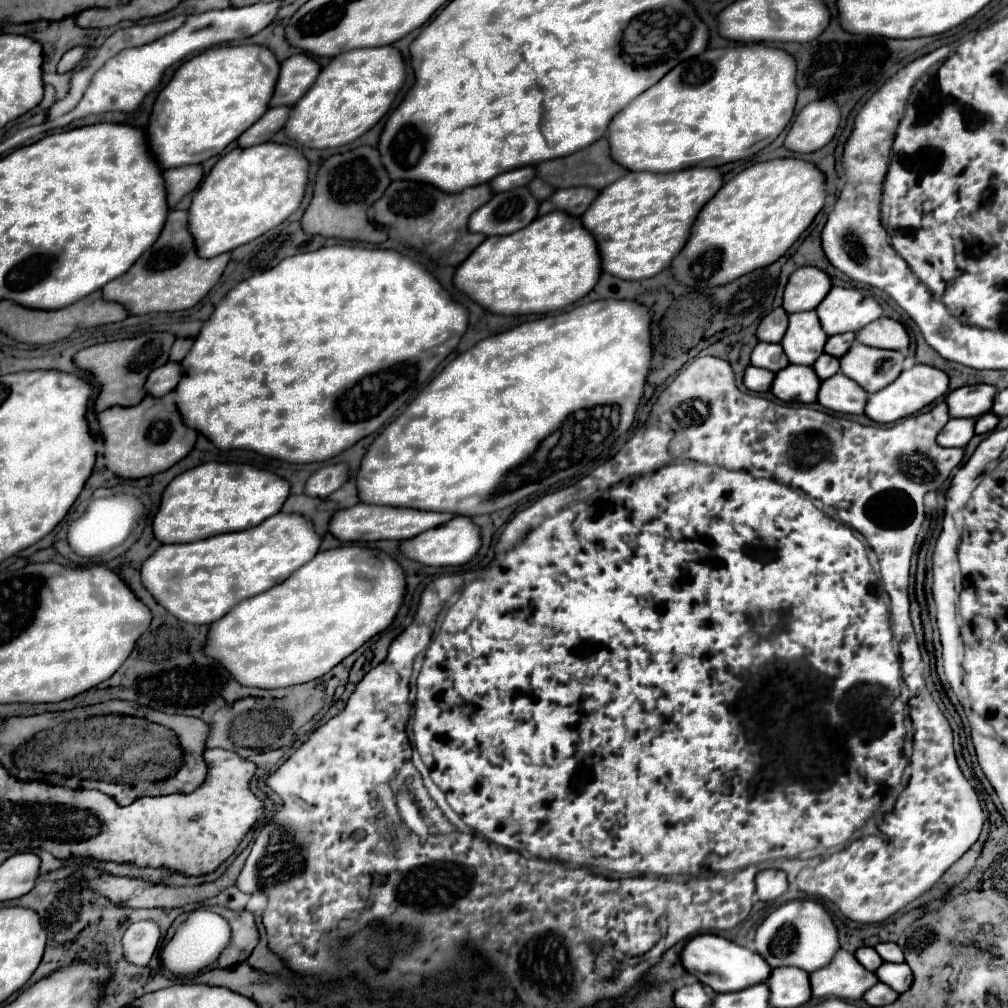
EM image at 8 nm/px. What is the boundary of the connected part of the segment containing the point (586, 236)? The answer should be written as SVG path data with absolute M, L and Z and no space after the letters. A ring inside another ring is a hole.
M548 213L534 219L520 233L506 237L488 237L480 247L476 247L466 261L462 261L454 273L454 287L468 295L474 303L484 307L494 315L532 315L564 309L574 301L582 299L600 277L600 257L594 237L582 227L580 217L570 217L568 213Z

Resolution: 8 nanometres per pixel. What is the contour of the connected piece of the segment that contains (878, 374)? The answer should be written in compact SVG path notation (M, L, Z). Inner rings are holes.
M852 343L852 349L840 357L840 371L854 379L866 393L876 393L890 385L902 373L904 355L900 351L876 349Z

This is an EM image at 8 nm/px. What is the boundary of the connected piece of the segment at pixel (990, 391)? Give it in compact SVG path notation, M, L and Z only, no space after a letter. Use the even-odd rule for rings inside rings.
M972 385L972 387L960 387L946 395L946 405L950 411L950 417L968 417L976 419L992 409L992 399L996 395L996 389L992 385Z

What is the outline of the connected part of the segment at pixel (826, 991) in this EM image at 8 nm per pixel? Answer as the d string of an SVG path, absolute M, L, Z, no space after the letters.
M844 949L816 973L810 973L810 985L814 997L838 997L838 999L862 999L862 995L878 983L874 973L868 973L856 957Z

